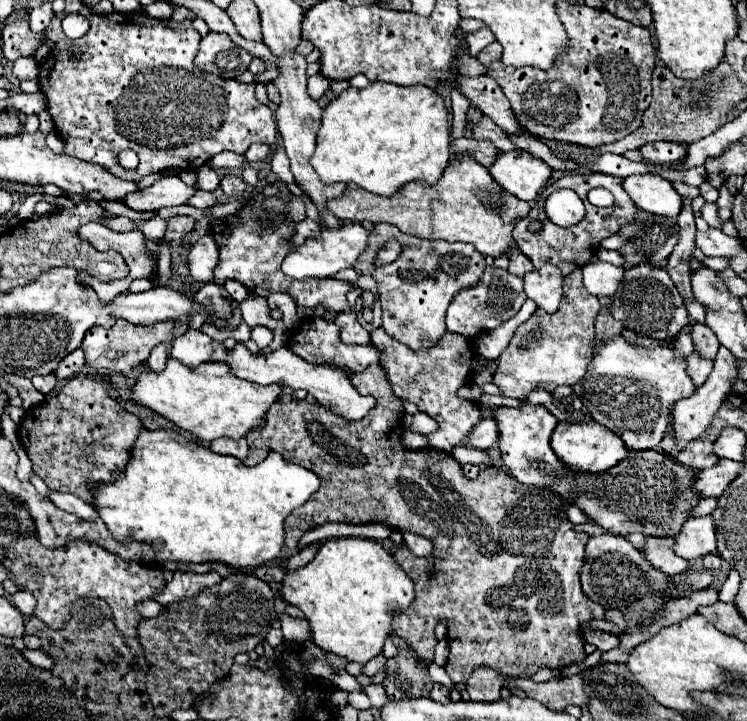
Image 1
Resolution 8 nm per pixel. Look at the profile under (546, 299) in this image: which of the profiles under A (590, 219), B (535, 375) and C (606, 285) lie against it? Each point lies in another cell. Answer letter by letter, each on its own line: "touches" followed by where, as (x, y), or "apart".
A: touches (551, 264)
B: touches (560, 302)
C: apart

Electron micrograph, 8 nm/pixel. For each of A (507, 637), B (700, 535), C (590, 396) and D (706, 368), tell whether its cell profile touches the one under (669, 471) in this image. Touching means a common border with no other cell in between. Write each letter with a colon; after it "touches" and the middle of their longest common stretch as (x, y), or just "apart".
A: touches (539, 488)
B: touches (682, 526)
C: touches (643, 449)
D: apart

